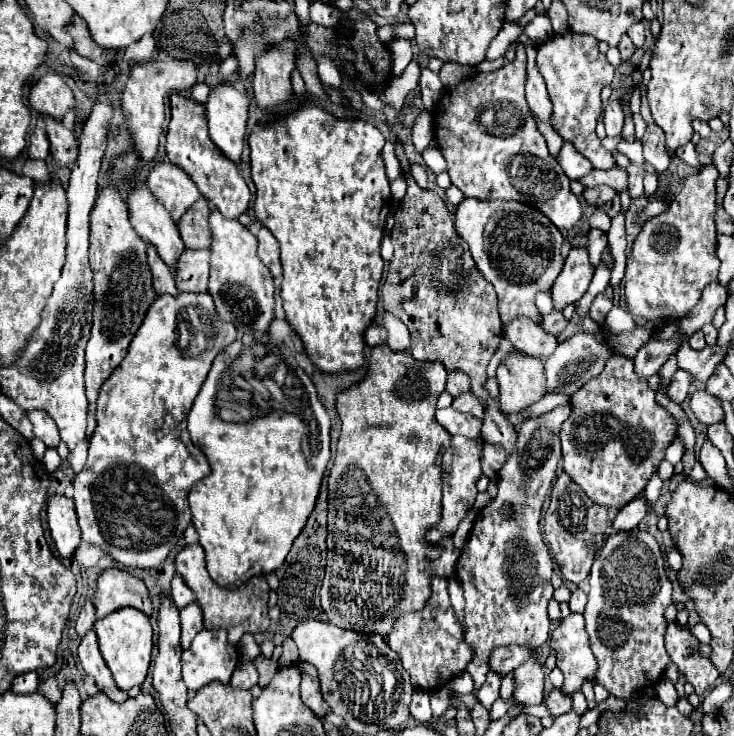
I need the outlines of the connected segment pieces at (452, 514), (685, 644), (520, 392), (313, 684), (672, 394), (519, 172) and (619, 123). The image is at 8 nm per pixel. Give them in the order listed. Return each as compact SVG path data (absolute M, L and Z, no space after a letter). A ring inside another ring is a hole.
M452 436L448 450L442 454L442 518L432 530L428 530L428 534L424 536L426 542L438 544L442 536L452 536L452 532L456 532L456 526L470 512L476 500L476 482L480 476L480 442L470 442L470 438Z
M676 622L668 624L664 646L670 654L670 660L678 666L680 672L686 674L686 680L694 686L696 694L702 696L716 682L718 670L708 658L698 654L698 640L688 632L688 628L680 628Z
M510 352L496 372L500 404L504 412L518 412L544 398L544 366L540 358L524 352Z
M298 660L294 662L296 668L300 670L302 674L302 684L300 684L300 700L318 716L322 718L326 712L328 712L328 706L326 702L322 700L322 694L320 694L320 682L318 682L318 676L316 676L316 668L310 666L308 662L304 660Z
M678 370L672 378L672 382L666 386L666 394L668 398L672 398L672 402L676 404L682 404L688 396L688 388L690 388L690 380L692 380L692 374L684 372L684 370Z
M520 44L514 62L496 72L476 74L456 88L446 88L432 110L434 138L448 164L450 180L468 198L516 200L536 206L566 236L580 220L580 200L570 192L570 180L554 156L550 156L544 136L532 120L524 98L526 58Z
M612 100L612 102L606 104L606 108L604 108L604 126L606 126L608 136L614 136L616 128L624 126L624 114L622 114L620 100Z

